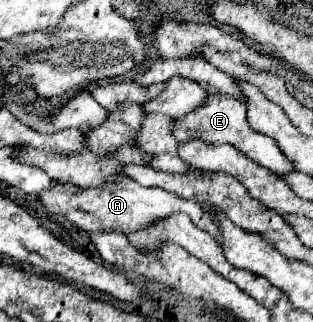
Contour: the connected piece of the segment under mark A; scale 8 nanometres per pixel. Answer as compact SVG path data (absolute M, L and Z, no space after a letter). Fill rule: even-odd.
M119 178L111 184L105 184L101 190L97 190L97 188L81 190L81 188L75 188L73 184L59 184L59 192L43 192L43 196L39 196L39 198L43 200L43 204L51 212L67 216L71 222L75 222L79 228L83 228L87 232L129 234L135 230L149 228L149 226L165 220L177 212L183 212L197 224L197 228L209 232L215 240L221 240L221 230L217 228L213 218L199 204L191 204L187 200L181 200L179 196L175 196L167 190L161 190L161 188L139 186L131 178Z

